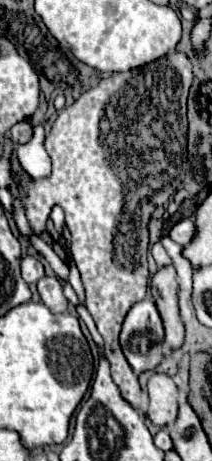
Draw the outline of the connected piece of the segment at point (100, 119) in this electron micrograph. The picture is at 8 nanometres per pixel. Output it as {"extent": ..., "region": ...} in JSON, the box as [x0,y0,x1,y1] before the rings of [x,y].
{"extent":[17,51,193,411],"region":[[[169,51],[157,61],[151,61],[139,69],[125,73],[113,73],[107,79],[101,79],[97,87],[85,91],[71,107],[61,109],[55,119],[47,139],[45,149],[53,161],[53,171],[45,179],[27,179],[19,181],[17,187],[25,195],[25,217],[35,235],[41,235],[47,229],[47,221],[53,205],[63,207],[65,225],[71,233],[71,253],[79,267],[83,287],[87,293],[85,307],[93,315],[95,325],[105,341],[105,355],[111,363],[111,377],[121,391],[121,397],[133,405],[137,411],[143,407],[143,393],[127,363],[121,345],[119,333],[121,323],[129,309],[145,299],[149,287],[149,219],[155,207],[163,205],[173,197],[185,175],[189,173],[187,159],[187,93],[193,83],[191,57],[183,51]]]}

